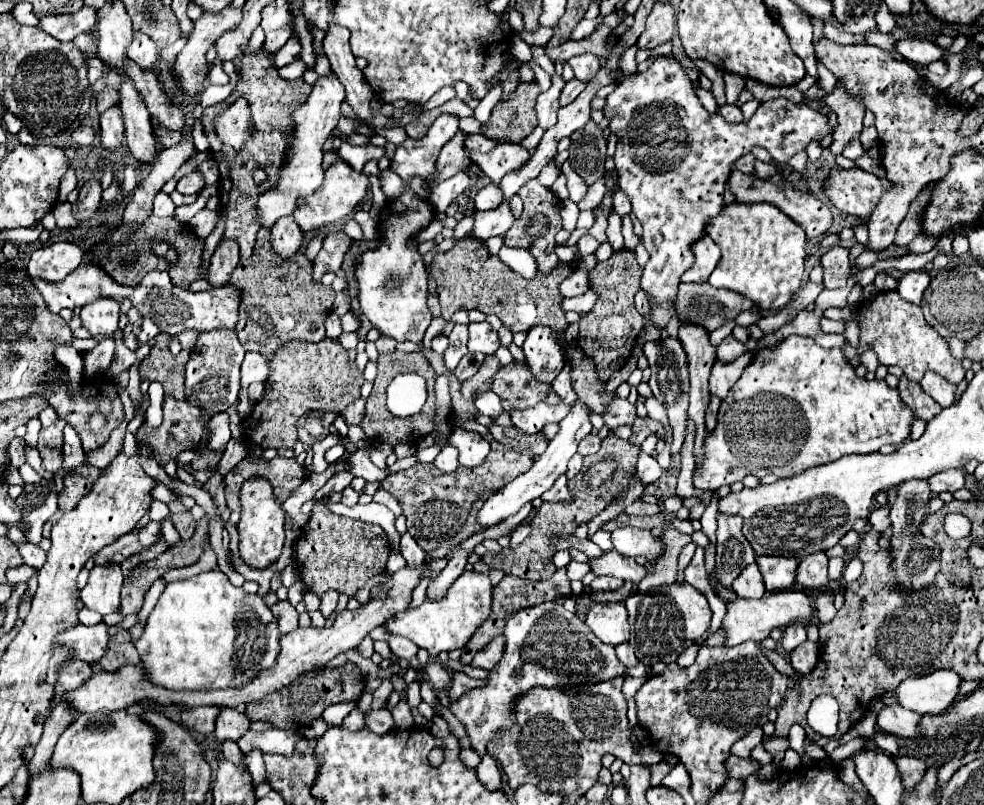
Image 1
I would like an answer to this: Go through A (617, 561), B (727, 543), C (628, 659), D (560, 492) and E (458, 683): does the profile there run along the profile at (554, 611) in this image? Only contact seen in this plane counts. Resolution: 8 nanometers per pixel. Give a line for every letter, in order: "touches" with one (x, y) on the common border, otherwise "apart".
A: apart
B: apart
C: touches (618, 658)
D: apart
E: touches (471, 690)

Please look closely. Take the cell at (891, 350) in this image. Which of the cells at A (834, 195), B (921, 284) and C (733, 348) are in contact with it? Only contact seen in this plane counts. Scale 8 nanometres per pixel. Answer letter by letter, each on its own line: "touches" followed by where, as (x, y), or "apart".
A: apart
B: touches (904, 299)
C: apart

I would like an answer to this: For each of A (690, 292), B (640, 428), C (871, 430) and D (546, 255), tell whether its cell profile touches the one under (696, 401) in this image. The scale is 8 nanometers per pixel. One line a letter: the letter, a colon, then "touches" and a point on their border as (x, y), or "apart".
A: touches (695, 323)
B: apart
C: touches (702, 450)
D: apart

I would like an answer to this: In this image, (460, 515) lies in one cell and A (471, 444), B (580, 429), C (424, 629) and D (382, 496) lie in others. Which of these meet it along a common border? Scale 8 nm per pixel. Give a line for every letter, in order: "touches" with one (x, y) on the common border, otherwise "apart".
A: touches (478, 465)
B: touches (517, 476)
C: apart
D: touches (393, 497)

